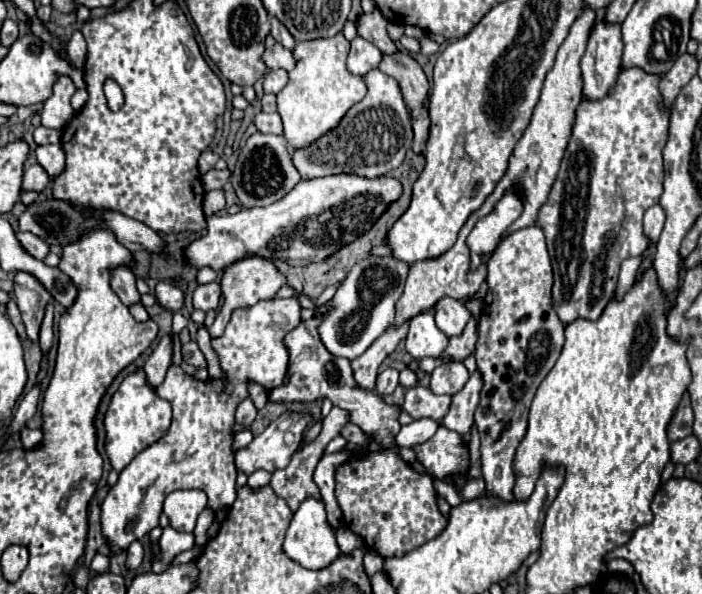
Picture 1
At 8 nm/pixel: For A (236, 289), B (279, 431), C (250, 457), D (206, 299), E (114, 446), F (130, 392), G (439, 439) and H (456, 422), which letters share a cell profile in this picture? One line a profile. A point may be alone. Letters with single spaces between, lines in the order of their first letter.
A
B C
D
E F
G
H

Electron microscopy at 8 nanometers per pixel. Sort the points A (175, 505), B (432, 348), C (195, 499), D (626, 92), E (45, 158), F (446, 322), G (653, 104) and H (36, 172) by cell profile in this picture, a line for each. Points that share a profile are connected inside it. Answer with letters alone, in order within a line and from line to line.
A C
B
D G
E
F
H

